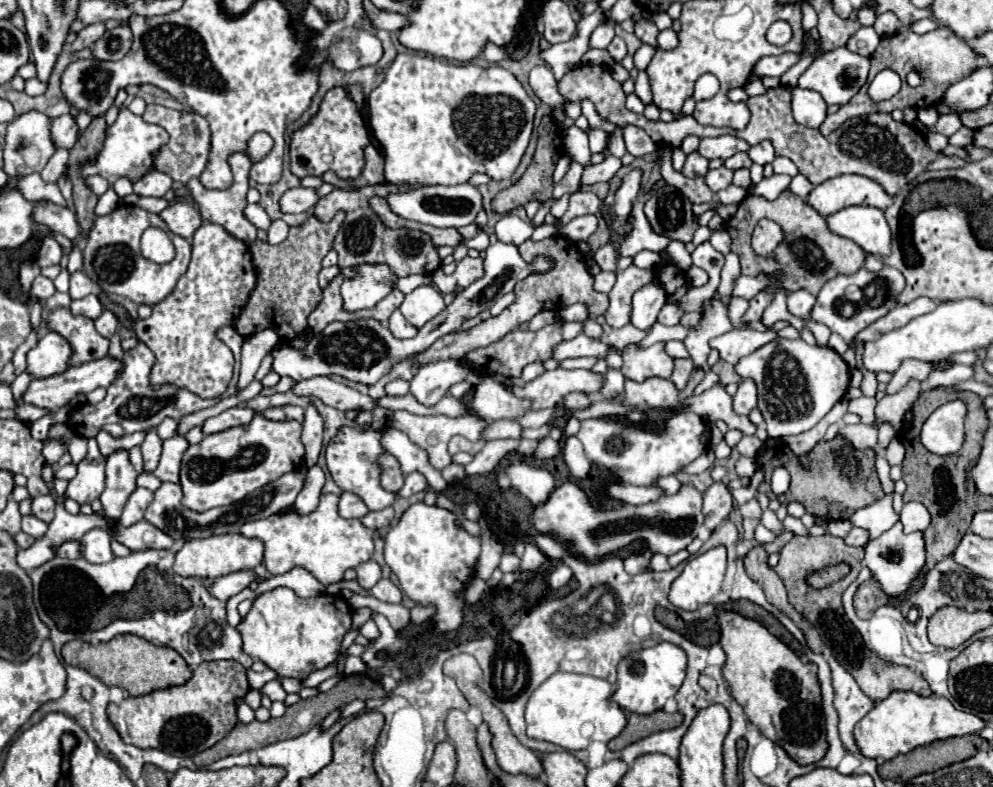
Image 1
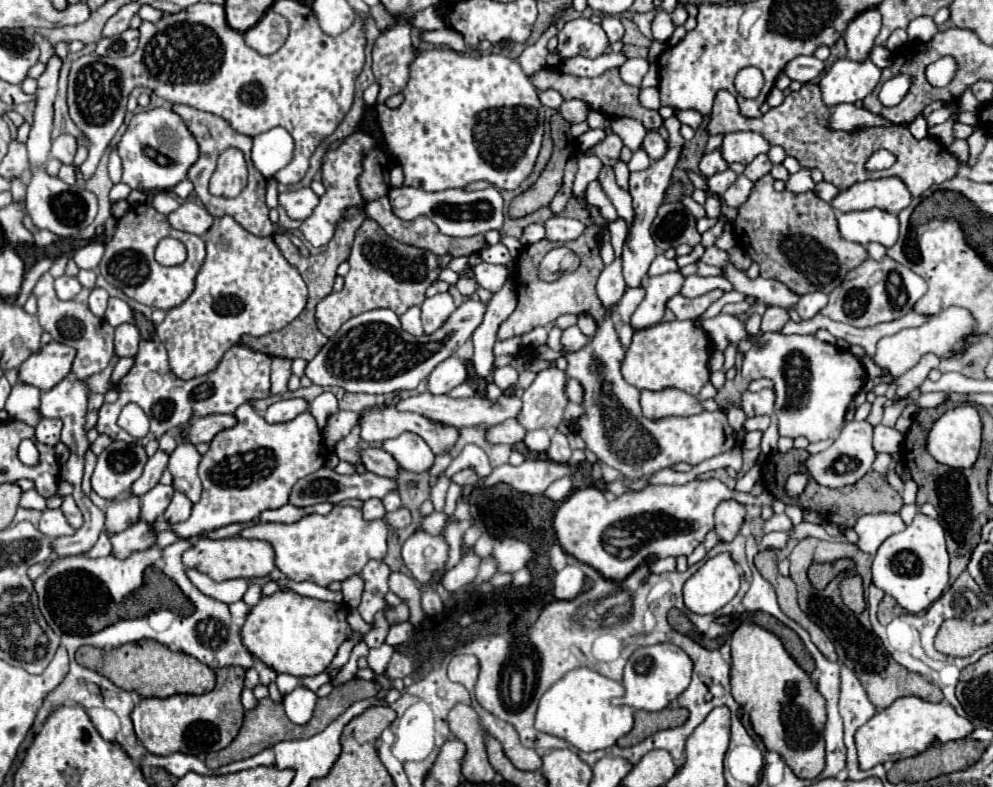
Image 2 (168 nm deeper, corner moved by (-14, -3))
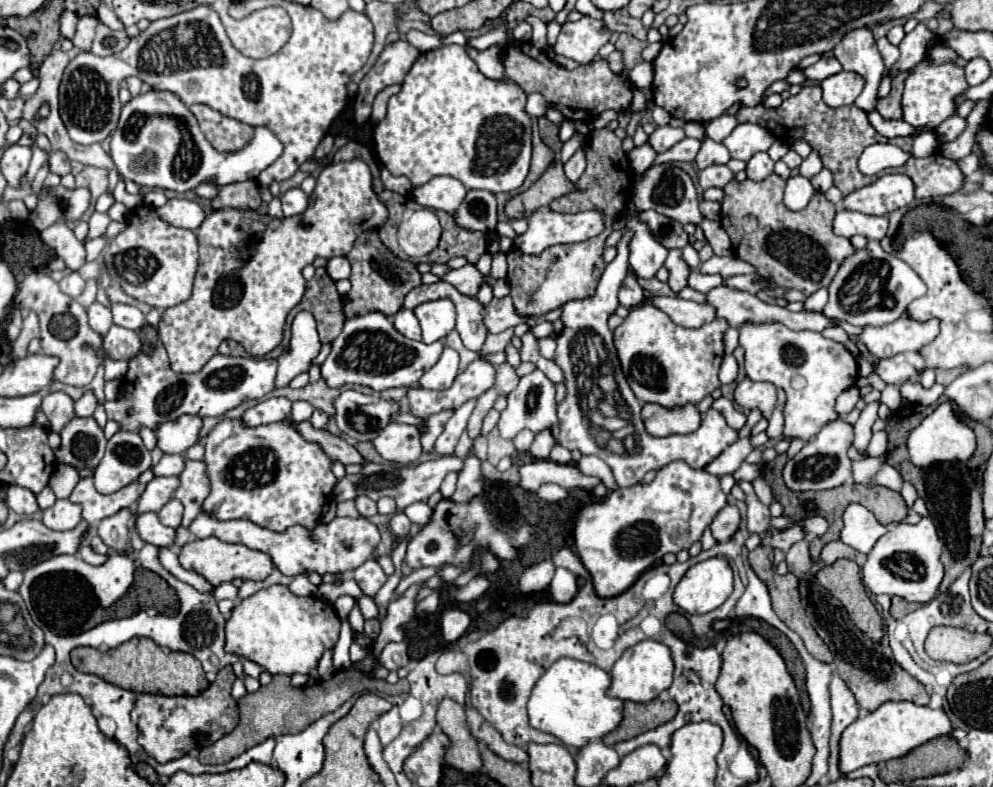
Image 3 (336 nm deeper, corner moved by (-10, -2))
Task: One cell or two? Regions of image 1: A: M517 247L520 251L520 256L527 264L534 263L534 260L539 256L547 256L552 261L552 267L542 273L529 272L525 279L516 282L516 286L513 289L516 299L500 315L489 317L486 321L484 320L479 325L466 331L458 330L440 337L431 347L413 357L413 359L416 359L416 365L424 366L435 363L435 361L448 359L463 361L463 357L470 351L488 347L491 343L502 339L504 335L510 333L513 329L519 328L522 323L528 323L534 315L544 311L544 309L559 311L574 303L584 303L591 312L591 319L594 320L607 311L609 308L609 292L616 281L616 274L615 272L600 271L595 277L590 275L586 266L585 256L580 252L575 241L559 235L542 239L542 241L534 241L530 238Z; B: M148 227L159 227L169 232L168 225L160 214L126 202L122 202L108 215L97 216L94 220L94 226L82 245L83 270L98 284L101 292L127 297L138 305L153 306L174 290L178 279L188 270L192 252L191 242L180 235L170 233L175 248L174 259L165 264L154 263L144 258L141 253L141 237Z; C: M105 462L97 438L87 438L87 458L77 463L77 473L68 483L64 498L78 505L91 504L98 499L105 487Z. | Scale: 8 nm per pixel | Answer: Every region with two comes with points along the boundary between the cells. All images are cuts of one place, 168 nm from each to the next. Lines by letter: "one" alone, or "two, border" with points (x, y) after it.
A: two, border (594, 277), (593, 287), (608, 294)
B: one
C: one

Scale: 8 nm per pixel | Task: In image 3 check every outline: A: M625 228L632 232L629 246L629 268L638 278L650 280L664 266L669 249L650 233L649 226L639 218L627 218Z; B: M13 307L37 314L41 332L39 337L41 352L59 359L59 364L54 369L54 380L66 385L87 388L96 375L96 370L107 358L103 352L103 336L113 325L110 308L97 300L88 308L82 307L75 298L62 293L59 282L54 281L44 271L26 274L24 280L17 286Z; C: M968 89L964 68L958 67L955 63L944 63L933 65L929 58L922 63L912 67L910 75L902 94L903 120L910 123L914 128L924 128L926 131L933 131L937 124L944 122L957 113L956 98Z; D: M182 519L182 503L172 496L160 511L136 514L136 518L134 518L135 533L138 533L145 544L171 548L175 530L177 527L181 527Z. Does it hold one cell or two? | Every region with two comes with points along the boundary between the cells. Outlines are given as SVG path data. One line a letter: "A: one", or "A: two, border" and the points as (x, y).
A: one
B: two, border (87, 308), (88, 324), (95, 331), (103, 335)
C: one
D: two, border (157, 512), (158, 518), (174, 530)

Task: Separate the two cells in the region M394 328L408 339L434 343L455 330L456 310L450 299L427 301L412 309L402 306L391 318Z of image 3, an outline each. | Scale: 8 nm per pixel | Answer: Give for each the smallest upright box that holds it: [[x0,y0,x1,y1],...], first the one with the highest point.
[[413,299,456,344],[391,306,421,340]]

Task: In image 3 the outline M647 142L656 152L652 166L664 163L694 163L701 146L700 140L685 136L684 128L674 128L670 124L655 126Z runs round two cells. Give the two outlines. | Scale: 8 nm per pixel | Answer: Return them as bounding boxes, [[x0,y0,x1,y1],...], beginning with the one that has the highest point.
[[648,124,684,154],[652,136,701,166]]

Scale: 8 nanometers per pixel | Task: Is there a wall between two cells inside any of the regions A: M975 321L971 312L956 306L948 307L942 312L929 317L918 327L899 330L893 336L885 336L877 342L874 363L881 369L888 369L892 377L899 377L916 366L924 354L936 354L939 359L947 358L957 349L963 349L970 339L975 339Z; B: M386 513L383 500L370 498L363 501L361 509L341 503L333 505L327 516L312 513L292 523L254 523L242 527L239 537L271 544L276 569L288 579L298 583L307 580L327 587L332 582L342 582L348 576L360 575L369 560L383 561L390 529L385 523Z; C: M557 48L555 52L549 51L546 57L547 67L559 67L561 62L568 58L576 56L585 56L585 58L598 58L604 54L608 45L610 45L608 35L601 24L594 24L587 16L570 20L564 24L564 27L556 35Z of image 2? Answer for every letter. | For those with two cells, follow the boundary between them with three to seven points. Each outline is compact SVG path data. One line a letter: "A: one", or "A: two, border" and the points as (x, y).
A: one
B: two, border (361, 509), (361, 514), (366, 519), (384, 519)
C: one

